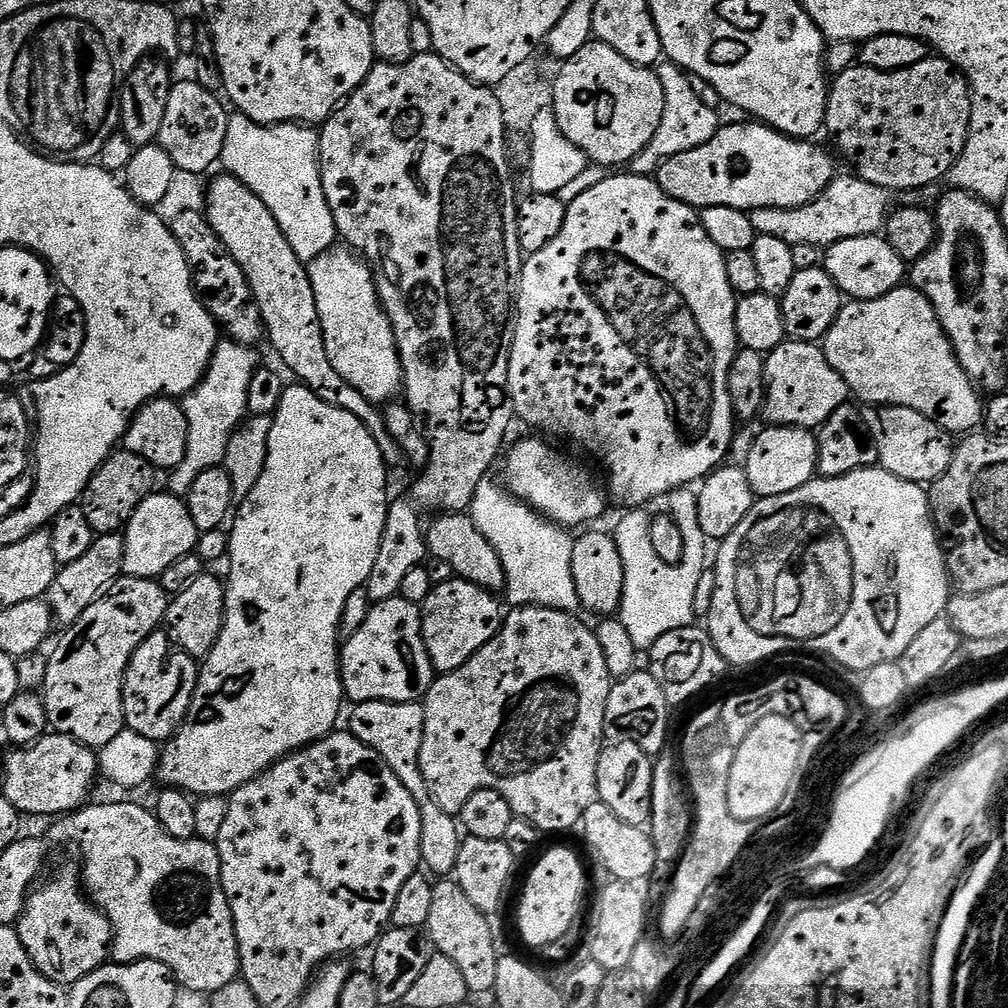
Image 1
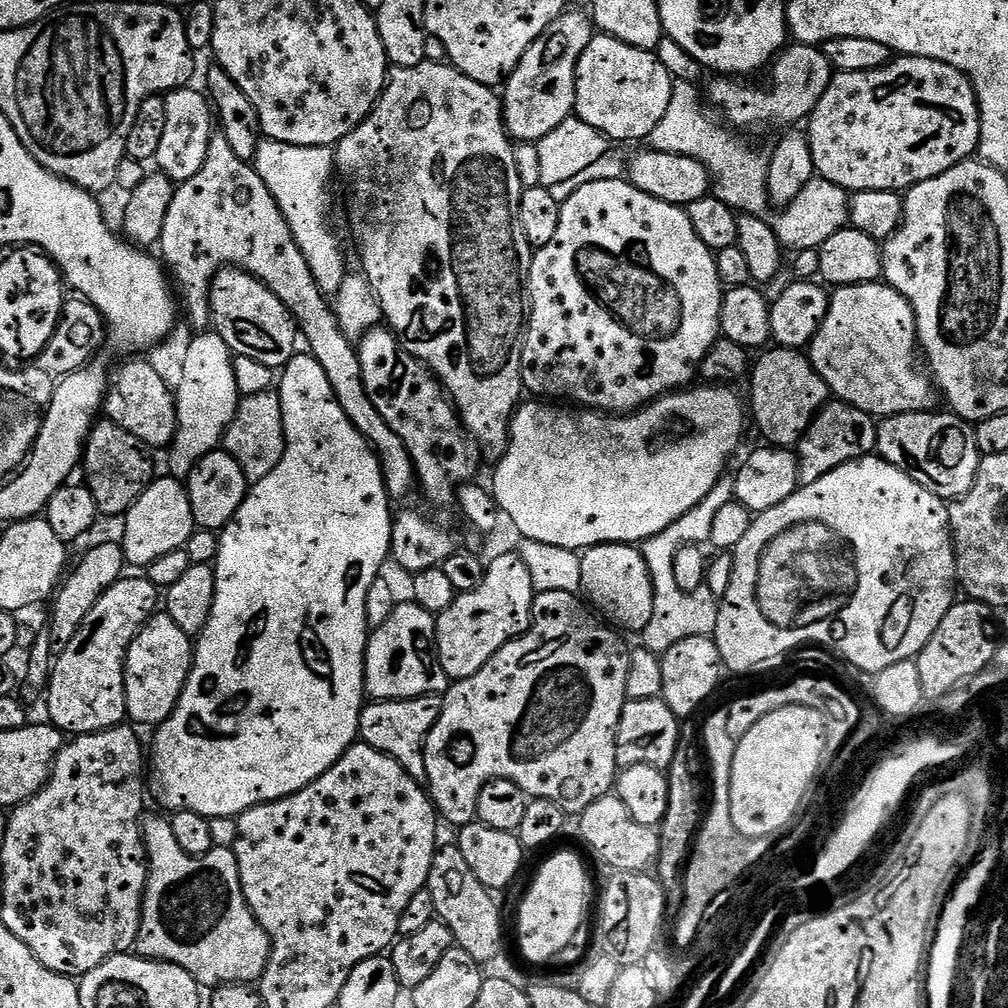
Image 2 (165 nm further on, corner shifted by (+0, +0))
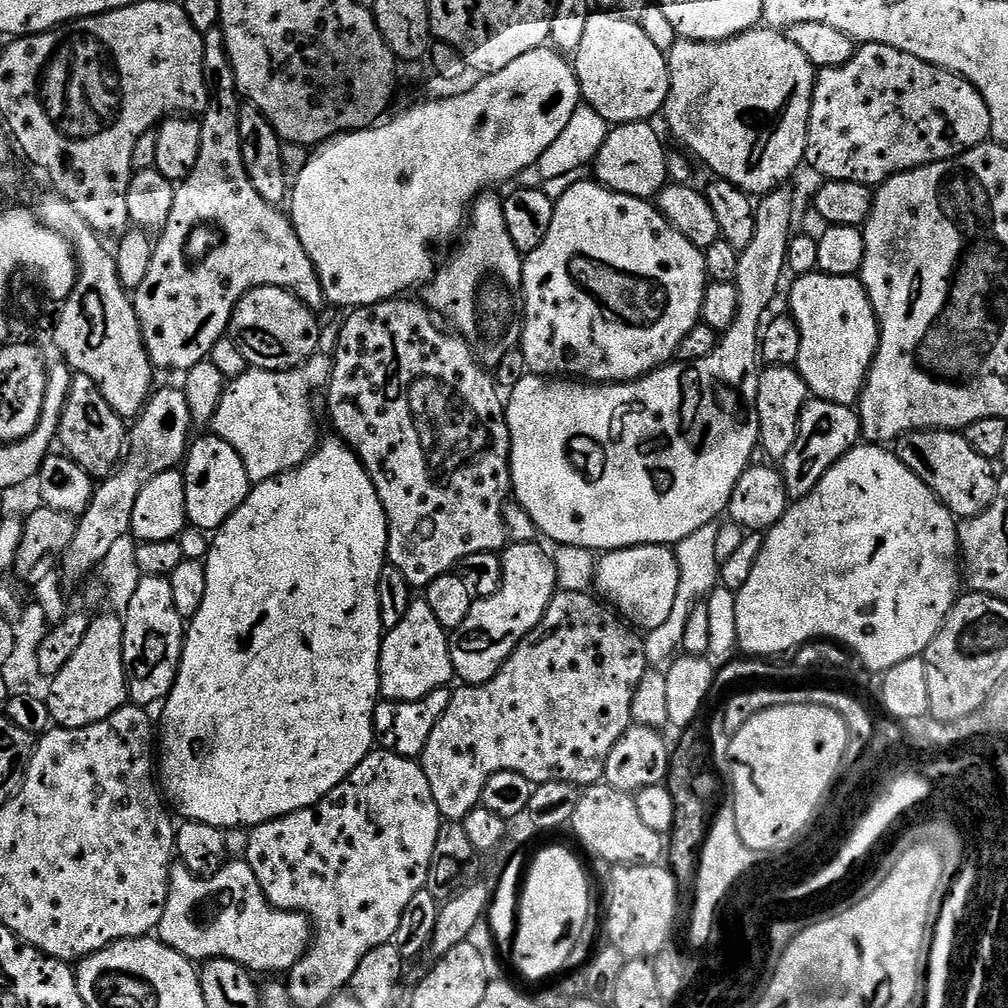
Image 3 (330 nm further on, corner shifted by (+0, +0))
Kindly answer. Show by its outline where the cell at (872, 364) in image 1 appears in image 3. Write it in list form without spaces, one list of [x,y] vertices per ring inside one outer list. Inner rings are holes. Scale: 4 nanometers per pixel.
[[[819,270],[797,276],[792,282],[787,291],[790,315],[802,334],[802,347],[798,349],[795,363],[800,377],[804,379],[809,393],[815,399],[829,400],[835,404],[855,405],[868,380],[868,371],[872,369],[872,360],[880,345],[880,323],[876,321],[864,283],[856,276],[831,276]]]

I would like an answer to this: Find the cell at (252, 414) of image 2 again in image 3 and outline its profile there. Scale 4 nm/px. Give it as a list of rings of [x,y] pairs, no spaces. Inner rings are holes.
[[[317,354],[308,359],[305,368],[275,372],[249,367],[247,372],[223,385],[224,393],[210,432],[238,450],[238,458],[242,458],[242,466],[246,466],[253,485],[297,468],[316,451],[318,439],[316,424],[312,421],[311,384],[327,385],[332,375],[332,361],[331,355]]]

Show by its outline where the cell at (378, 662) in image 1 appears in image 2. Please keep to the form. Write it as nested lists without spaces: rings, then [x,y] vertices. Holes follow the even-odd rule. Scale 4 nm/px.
[[[414,602],[407,603],[397,603],[394,614],[390,614],[382,626],[371,629],[364,655],[364,691],[373,701],[435,696],[447,692],[450,687],[446,670],[442,670],[440,656],[436,653],[436,616]]]

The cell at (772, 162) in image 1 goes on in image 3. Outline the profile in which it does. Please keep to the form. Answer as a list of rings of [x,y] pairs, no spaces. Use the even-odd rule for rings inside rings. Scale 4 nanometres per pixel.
[[[648,122],[639,124],[622,124],[609,131],[602,150],[598,150],[594,161],[595,179],[609,188],[611,192],[621,192],[627,196],[655,198],[669,183],[668,158],[664,144],[658,133]]]

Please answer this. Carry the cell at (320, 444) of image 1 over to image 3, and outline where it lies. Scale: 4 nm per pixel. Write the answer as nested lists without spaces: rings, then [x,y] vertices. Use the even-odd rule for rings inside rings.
[[[339,438],[331,439],[326,441],[325,444],[323,441],[313,452],[311,458],[299,464],[297,468],[291,468],[291,470],[284,472],[280,476],[275,476],[266,482],[255,485],[252,491],[249,492],[246,502],[242,502],[242,506],[238,511],[222,527],[216,529],[214,539],[211,541],[208,550],[207,559],[203,561],[204,569],[206,570],[206,598],[202,598],[202,610],[198,610],[198,614],[194,614],[194,618],[187,625],[184,653],[180,659],[180,673],[176,676],[176,681],[170,690],[167,700],[163,701],[164,721],[161,724],[159,721],[158,724],[158,780],[162,785],[163,795],[167,797],[171,807],[177,813],[179,813],[178,811],[181,812],[181,817],[184,820],[206,822],[210,826],[225,830],[230,828],[247,828],[251,830],[257,824],[265,824],[271,820],[278,819],[279,816],[289,816],[292,812],[314,806],[323,796],[330,794],[330,790],[334,790],[334,786],[341,784],[373,752],[374,745],[377,743],[376,731],[374,730],[374,710],[381,699],[380,642],[383,640],[386,631],[380,617],[380,607],[378,606],[378,582],[380,581],[382,570],[386,567],[386,557],[388,555],[388,519],[384,513],[382,502],[378,498],[378,490],[374,490],[374,482],[370,478],[368,471],[364,469],[364,464],[343,440]]]

